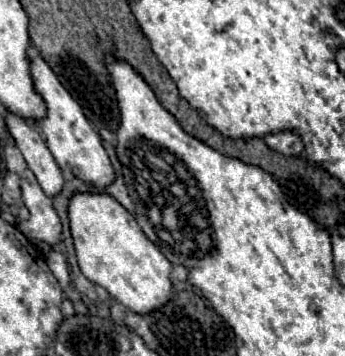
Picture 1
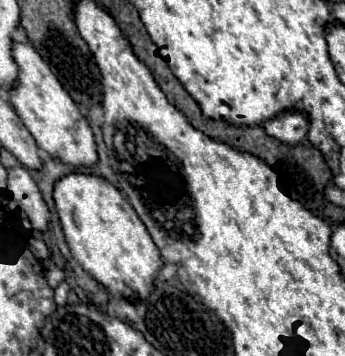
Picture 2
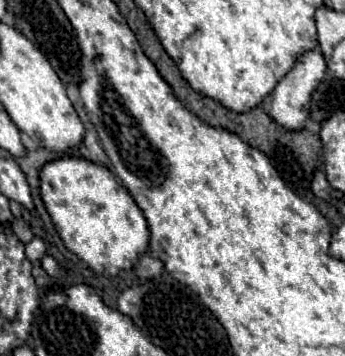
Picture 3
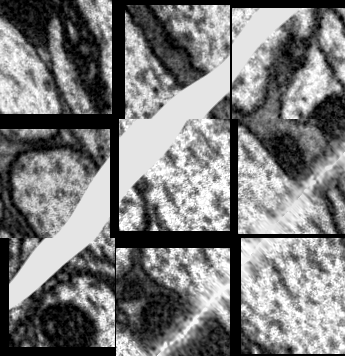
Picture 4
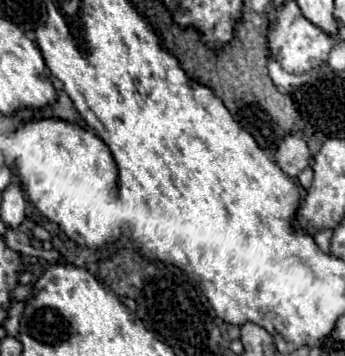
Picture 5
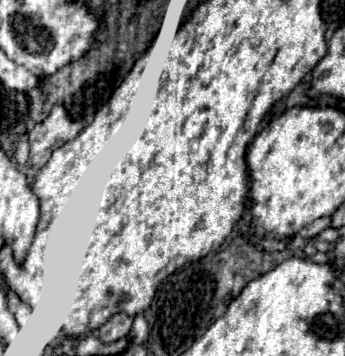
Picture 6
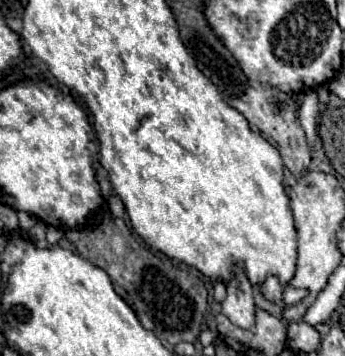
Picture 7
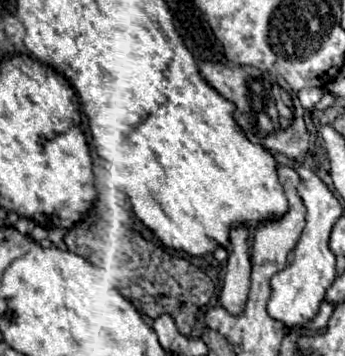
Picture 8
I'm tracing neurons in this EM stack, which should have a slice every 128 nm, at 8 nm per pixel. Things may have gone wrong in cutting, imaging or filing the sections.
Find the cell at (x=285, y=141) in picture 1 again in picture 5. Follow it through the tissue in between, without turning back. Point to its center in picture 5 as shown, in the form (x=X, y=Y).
(x=300, y=47)

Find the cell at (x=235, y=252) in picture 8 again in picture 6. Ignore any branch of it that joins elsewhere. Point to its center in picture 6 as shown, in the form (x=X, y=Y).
(x=118, y=327)

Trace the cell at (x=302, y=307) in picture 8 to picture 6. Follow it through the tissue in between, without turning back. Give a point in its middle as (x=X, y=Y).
(x=2, y=202)

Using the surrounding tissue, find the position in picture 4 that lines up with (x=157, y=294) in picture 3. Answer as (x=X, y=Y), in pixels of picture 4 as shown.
(x=160, y=314)

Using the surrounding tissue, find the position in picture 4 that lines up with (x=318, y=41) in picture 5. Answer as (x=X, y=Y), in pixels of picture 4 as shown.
(x=331, y=64)

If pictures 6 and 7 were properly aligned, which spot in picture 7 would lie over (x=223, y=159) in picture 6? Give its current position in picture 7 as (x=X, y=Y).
(x=131, y=154)

